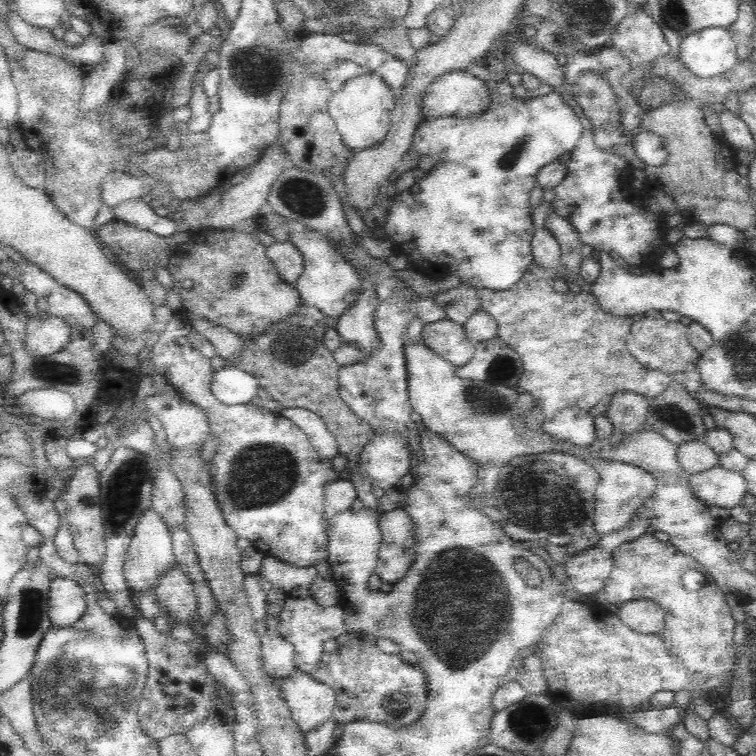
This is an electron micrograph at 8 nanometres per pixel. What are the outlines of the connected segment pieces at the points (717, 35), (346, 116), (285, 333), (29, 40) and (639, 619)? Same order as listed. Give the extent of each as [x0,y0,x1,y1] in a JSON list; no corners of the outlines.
[[678,28,738,78],[328,72,398,154],[234,306,380,512],[8,8,104,74],[616,600,666,634]]

